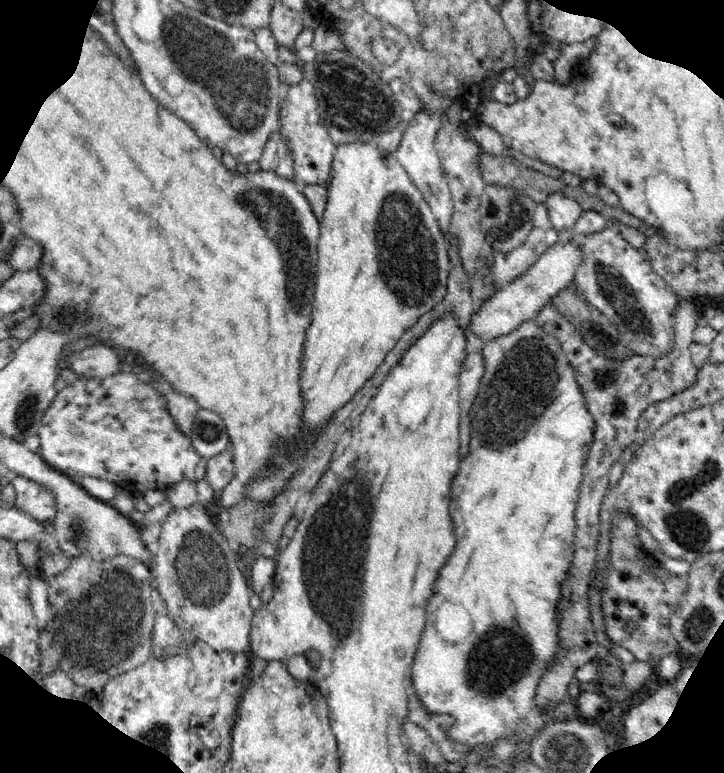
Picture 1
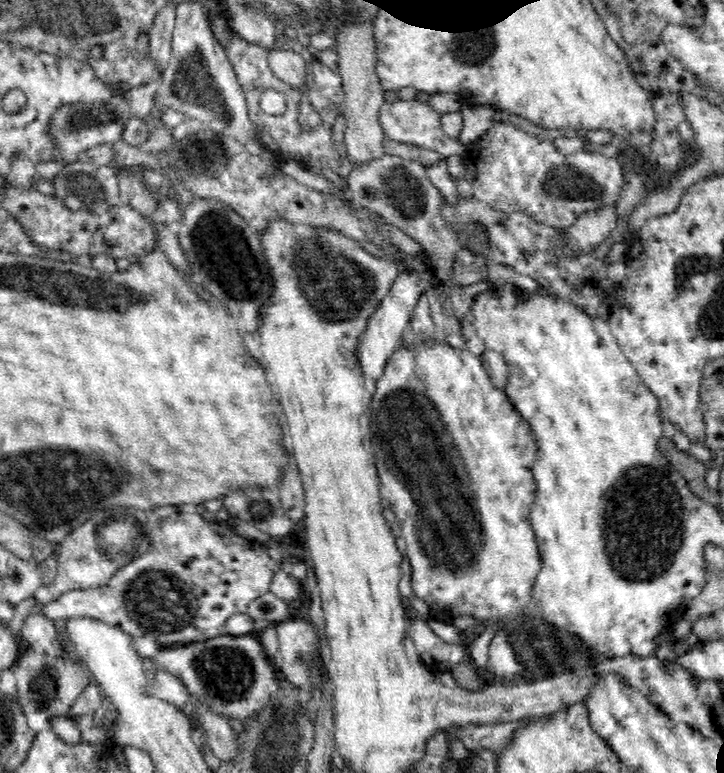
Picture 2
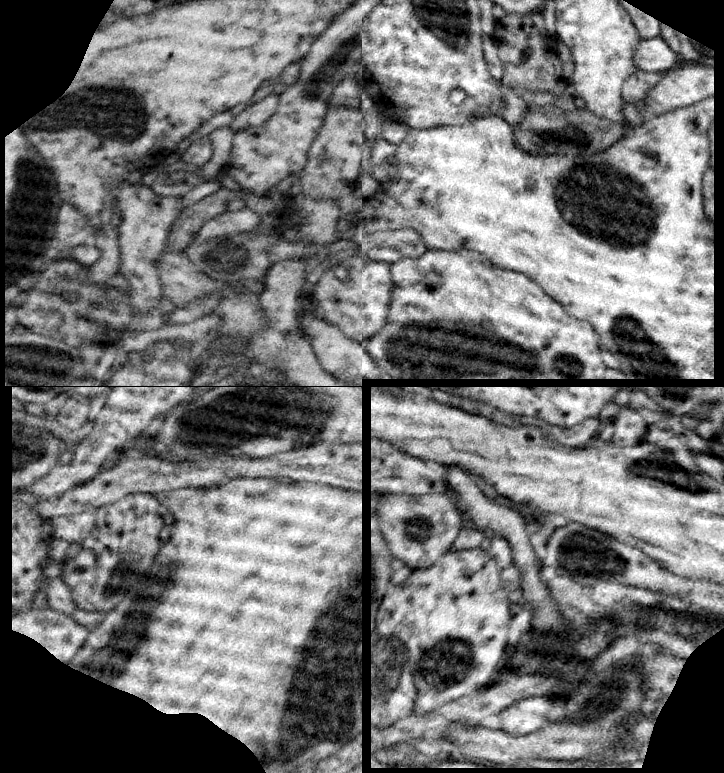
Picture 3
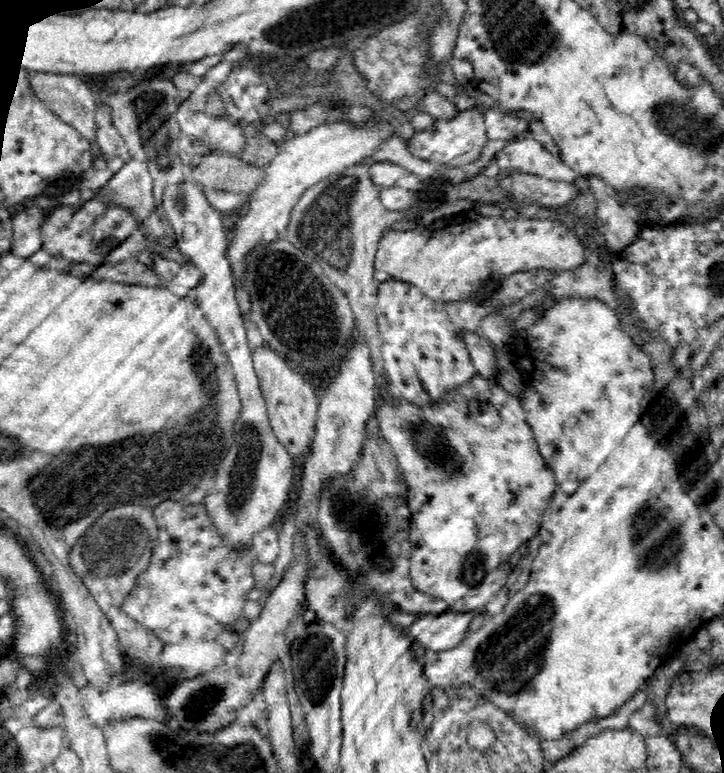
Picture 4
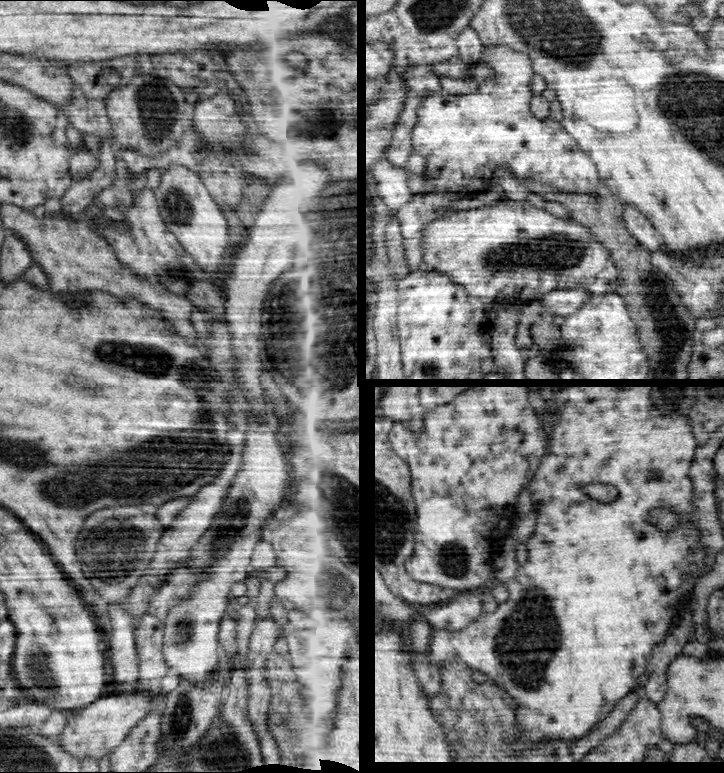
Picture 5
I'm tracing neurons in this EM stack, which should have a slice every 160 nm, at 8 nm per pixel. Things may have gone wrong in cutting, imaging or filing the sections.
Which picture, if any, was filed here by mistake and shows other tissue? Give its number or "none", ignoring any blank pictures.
none

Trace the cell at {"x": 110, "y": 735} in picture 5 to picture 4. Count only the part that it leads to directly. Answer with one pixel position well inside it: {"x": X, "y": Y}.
{"x": 136, "y": 699}

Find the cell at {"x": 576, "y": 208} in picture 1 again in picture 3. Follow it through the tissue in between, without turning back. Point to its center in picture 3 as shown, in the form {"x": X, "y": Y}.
{"x": 149, "y": 215}

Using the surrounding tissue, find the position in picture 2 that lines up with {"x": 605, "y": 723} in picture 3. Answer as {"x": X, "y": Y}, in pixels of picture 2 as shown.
{"x": 181, "y": 757}

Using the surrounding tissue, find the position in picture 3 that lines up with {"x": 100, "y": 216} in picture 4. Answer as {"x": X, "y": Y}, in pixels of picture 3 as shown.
{"x": 103, "y": 534}

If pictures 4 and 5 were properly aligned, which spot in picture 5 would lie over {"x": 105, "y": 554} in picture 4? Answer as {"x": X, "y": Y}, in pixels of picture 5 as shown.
{"x": 103, "y": 554}

